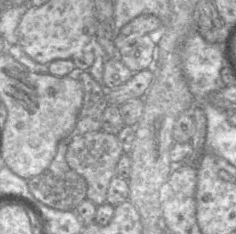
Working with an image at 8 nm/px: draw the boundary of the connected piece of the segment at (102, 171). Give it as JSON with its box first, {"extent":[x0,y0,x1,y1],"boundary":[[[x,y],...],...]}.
{"extent":[66,130,123,206],"boundary":[[[99,130],[78,135],[72,139],[66,152],[66,161],[76,173],[87,182],[87,198],[97,206],[106,202],[111,180],[116,176],[116,169],[123,154],[118,136]]]}

